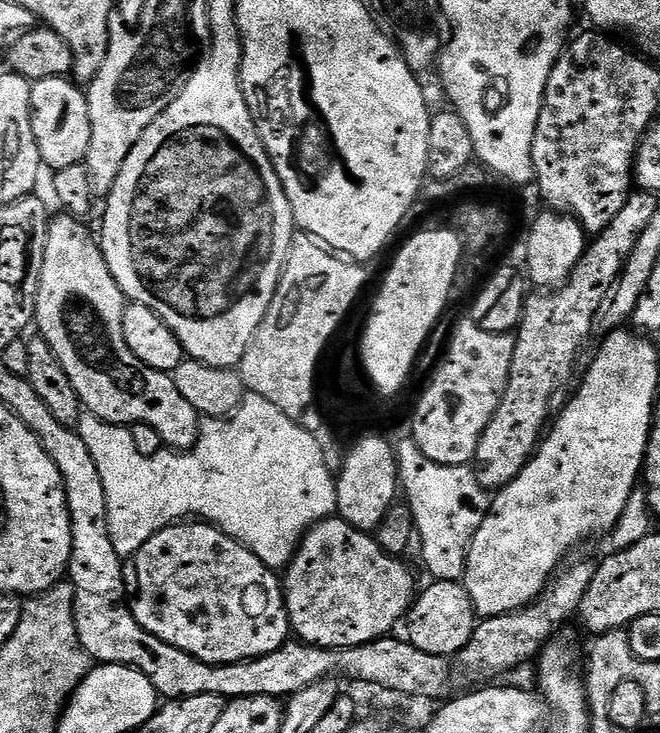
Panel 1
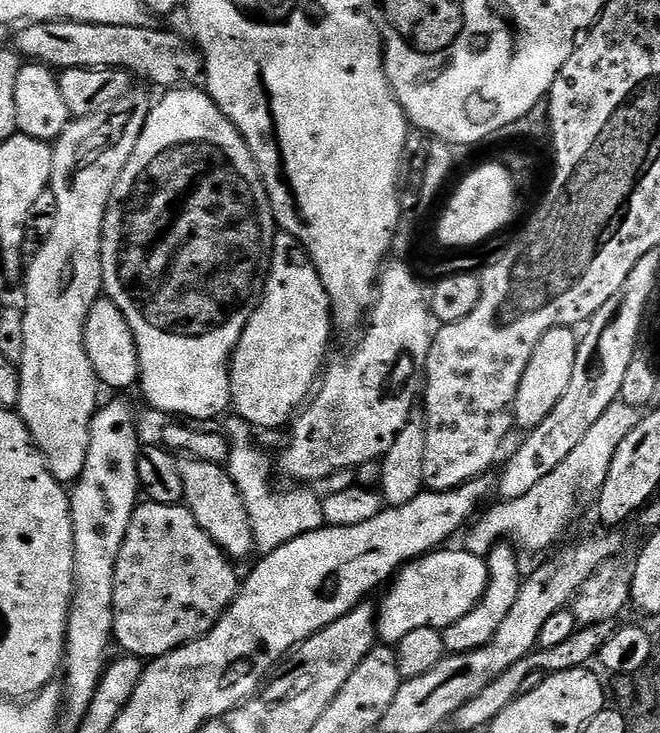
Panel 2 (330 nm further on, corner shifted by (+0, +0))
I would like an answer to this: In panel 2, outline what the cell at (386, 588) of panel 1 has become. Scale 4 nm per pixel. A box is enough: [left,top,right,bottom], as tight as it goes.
[376,550,488,645]

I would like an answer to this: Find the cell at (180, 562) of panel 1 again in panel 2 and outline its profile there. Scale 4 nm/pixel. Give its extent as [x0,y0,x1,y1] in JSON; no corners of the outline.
[112,503,242,658]

